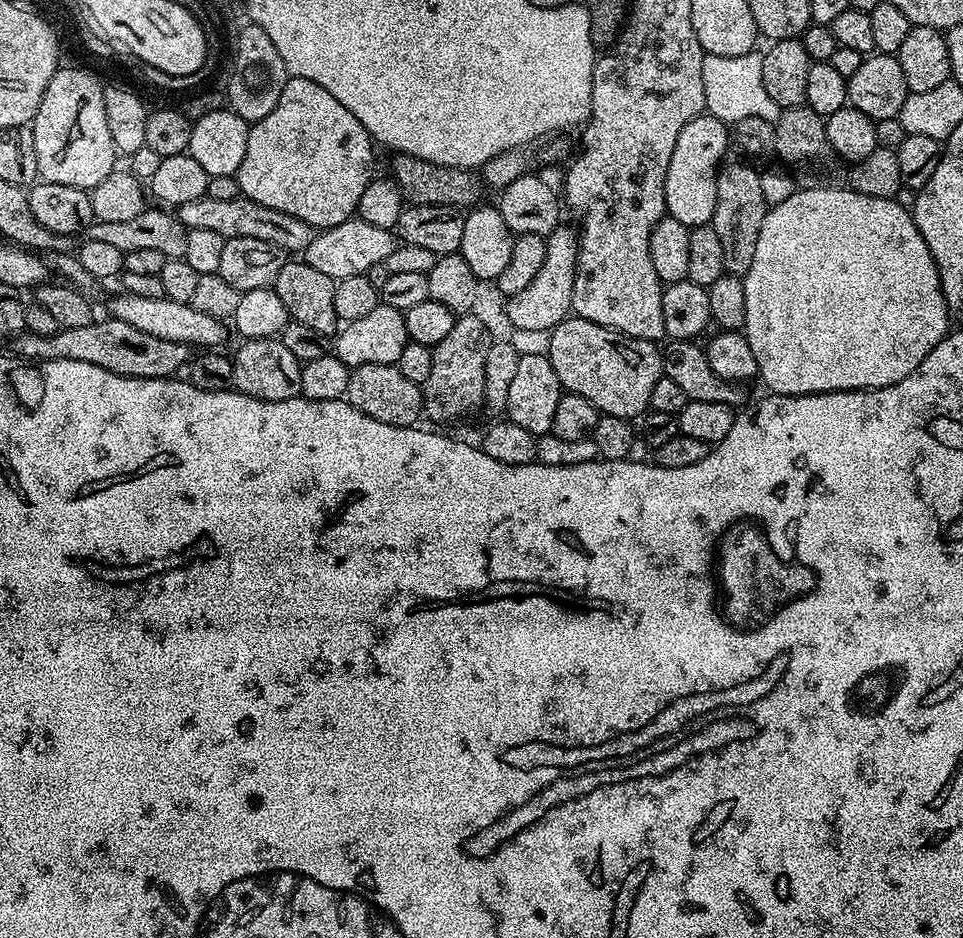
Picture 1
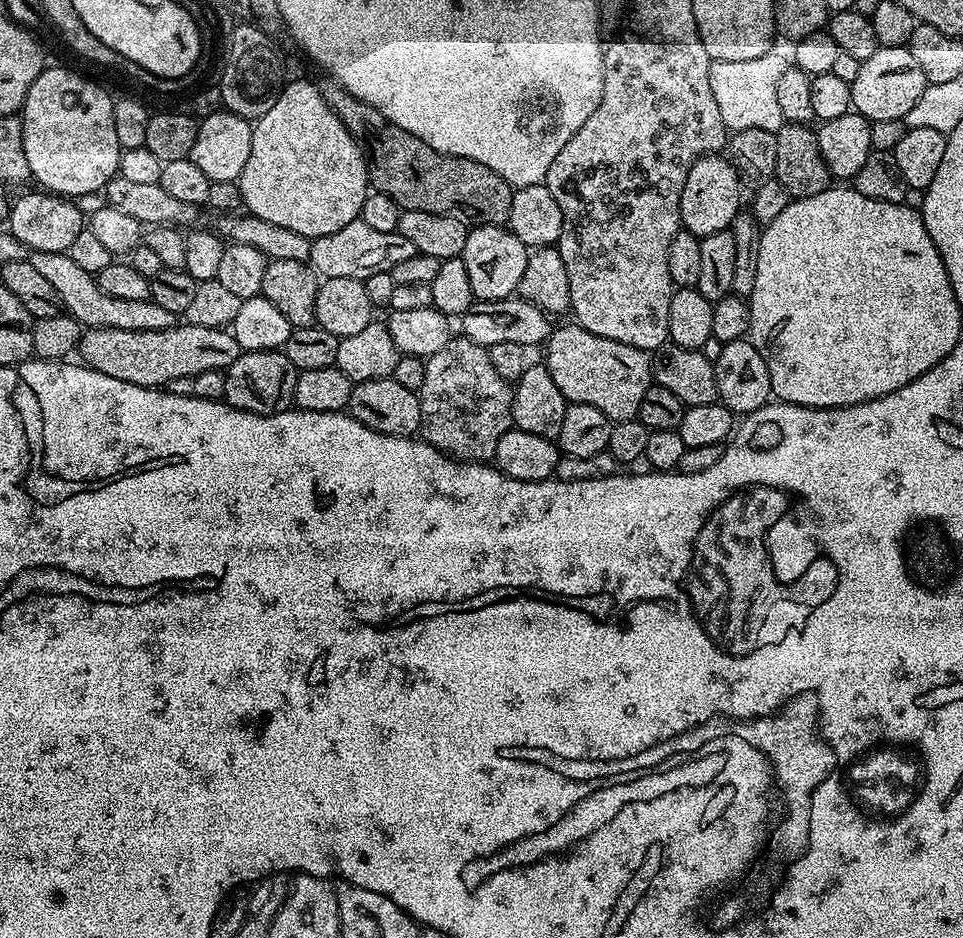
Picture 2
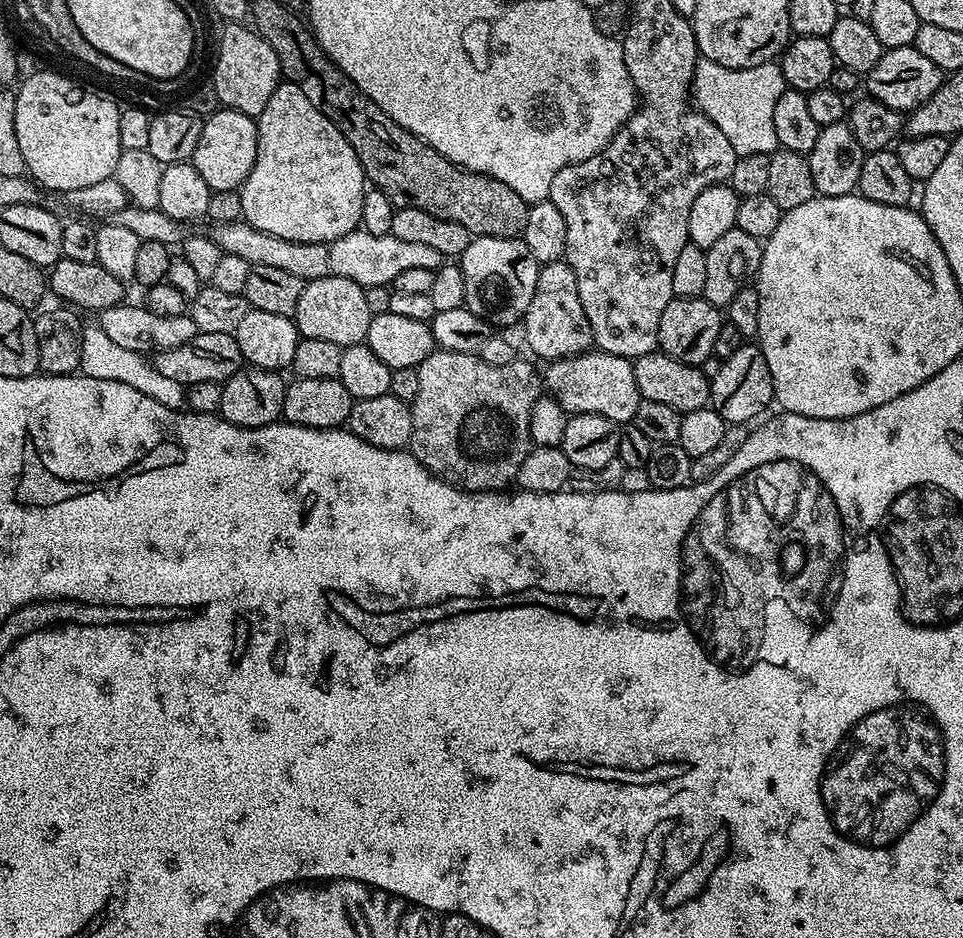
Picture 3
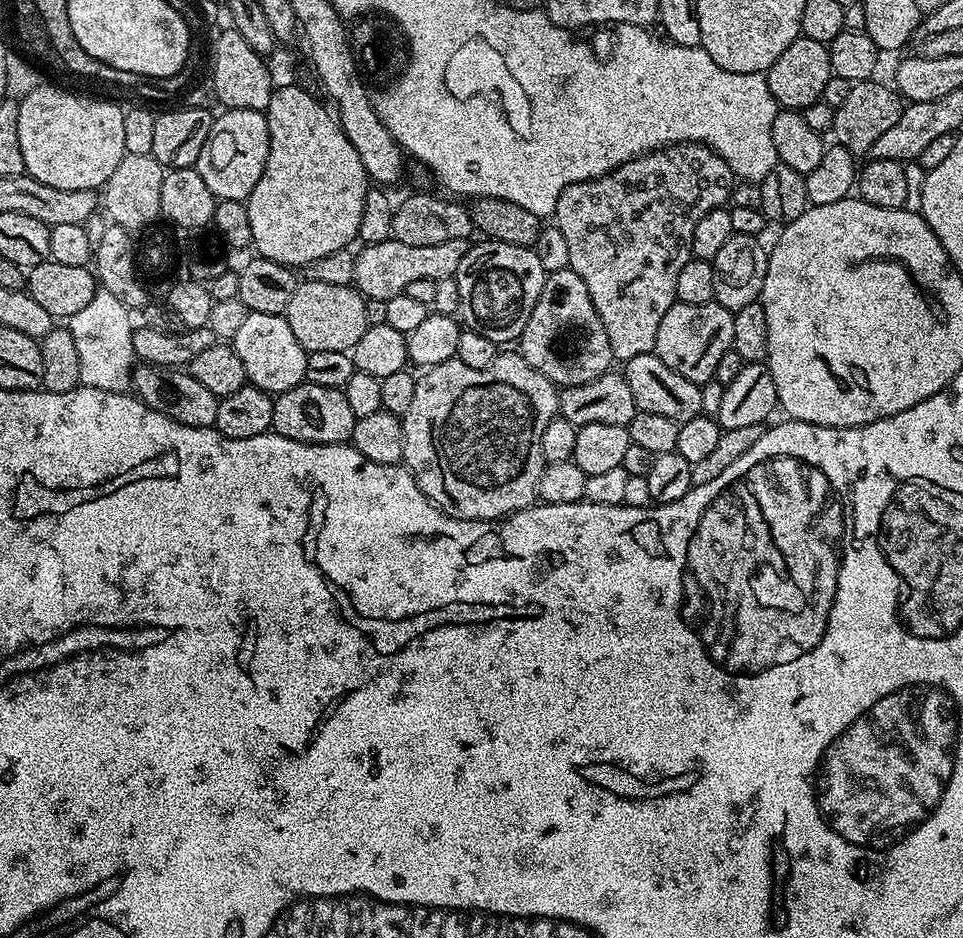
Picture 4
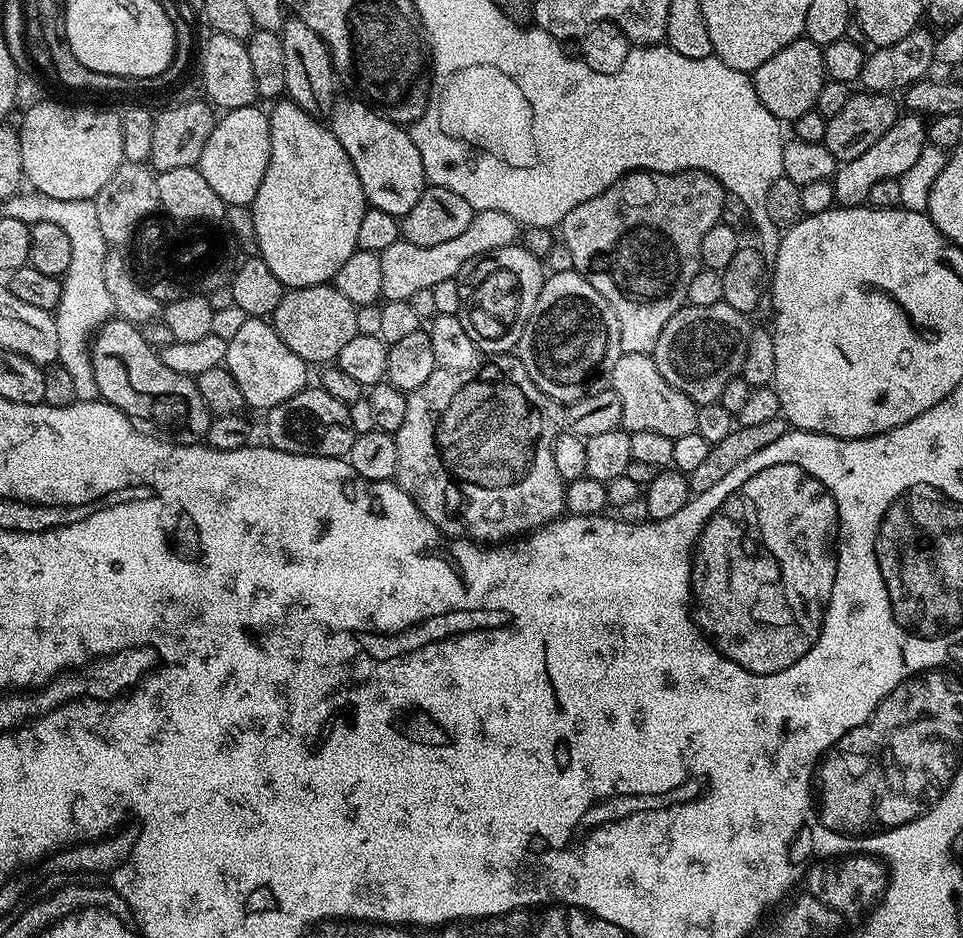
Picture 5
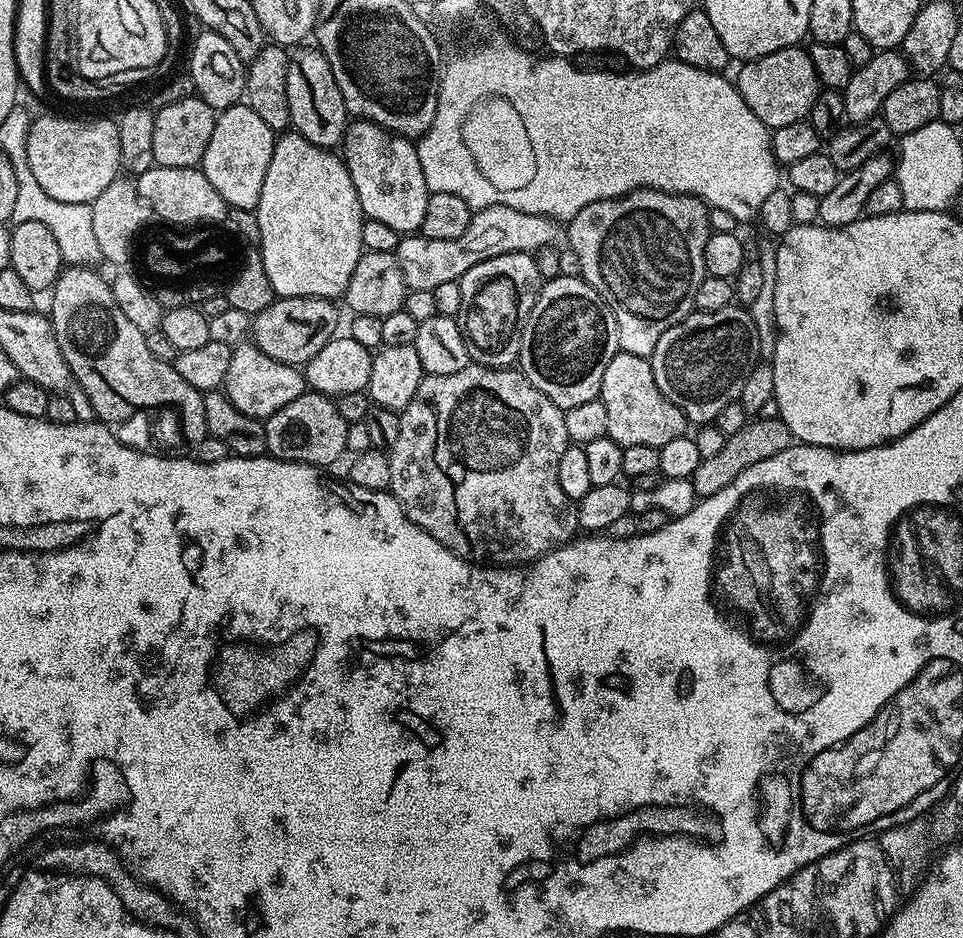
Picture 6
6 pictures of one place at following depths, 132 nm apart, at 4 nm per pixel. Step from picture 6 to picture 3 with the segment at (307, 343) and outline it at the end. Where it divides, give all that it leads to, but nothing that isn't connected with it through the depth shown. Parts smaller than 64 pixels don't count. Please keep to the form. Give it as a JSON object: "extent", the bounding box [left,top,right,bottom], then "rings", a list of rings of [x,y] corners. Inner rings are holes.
{"extent":[294,276,372,348],"rings":[[[327,276],[309,280],[298,298],[298,310],[294,317],[296,329],[303,338],[319,338],[325,342],[334,342],[339,348],[349,348],[352,344],[363,344],[368,339],[372,311],[366,303],[365,288],[350,278]]]}

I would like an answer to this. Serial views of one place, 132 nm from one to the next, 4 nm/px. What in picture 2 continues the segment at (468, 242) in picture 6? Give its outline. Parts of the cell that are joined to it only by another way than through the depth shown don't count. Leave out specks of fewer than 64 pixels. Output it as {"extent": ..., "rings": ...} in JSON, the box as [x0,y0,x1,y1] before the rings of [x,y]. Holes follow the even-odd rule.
{"extent":[307,220,417,281],"rings":[[[364,220],[350,222],[350,226],[342,226],[342,230],[334,230],[334,234],[318,236],[312,240],[307,263],[311,264],[317,277],[329,280],[330,278],[354,278],[364,281],[370,274],[391,272],[398,262],[405,258],[414,258],[417,254],[416,247],[402,238],[398,231],[383,232],[366,226]]]}

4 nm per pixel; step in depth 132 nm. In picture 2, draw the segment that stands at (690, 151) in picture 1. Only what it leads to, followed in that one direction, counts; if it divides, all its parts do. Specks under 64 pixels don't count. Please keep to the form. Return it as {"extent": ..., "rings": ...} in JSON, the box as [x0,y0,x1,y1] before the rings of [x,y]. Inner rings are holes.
{"extent":[680,154,742,238],"rings":[[[720,154],[697,158],[690,166],[690,174],[686,174],[686,186],[682,186],[680,222],[683,231],[701,238],[729,231],[732,219],[742,210],[740,184],[742,177],[730,159]]]}

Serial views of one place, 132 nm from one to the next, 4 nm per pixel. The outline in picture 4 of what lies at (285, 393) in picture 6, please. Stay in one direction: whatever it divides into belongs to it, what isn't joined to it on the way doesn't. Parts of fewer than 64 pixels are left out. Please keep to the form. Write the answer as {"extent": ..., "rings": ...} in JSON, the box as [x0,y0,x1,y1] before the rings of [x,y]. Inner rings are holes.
{"extent":[230,312,308,394],"rings":[[[249,312],[246,322],[242,322],[238,334],[234,334],[230,341],[230,346],[242,361],[242,367],[246,369],[246,381],[251,387],[269,394],[279,394],[305,383],[308,353],[298,338],[294,338],[287,315]]]}

